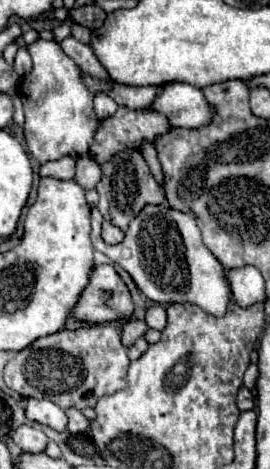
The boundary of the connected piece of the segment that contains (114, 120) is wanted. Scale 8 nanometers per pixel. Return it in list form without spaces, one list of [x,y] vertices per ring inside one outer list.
[[[119,106],[117,112],[99,122],[95,142],[89,152],[95,154],[97,162],[103,164],[115,156],[123,146],[141,148],[143,140],[153,142],[159,134],[167,132],[171,126],[167,118],[153,110],[129,110]]]

